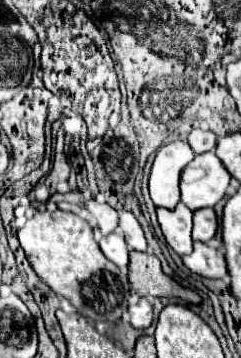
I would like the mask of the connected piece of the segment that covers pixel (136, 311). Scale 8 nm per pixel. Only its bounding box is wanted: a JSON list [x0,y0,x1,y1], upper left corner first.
[128,297,152,329]

